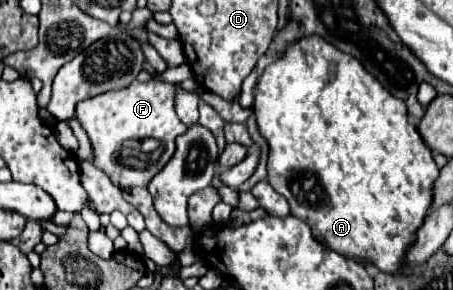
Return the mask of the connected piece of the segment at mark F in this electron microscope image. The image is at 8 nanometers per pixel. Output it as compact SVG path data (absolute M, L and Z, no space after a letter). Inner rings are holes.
M133 81L129 87L119 89L119 91L107 91L101 93L93 99L77 103L75 109L75 119L81 123L81 127L87 131L91 147L93 147L93 165L107 173L111 183L119 189L131 189L131 187L147 187L149 181L167 165L167 161L175 153L175 139L187 131L187 127L181 123L181 119L175 113L175 87L171 83L161 83L161 81L147 81L139 83ZM145 139L157 139L161 143L159 149L145 153L141 149Z

